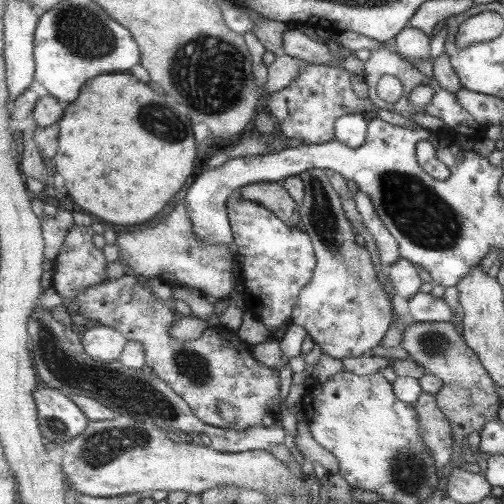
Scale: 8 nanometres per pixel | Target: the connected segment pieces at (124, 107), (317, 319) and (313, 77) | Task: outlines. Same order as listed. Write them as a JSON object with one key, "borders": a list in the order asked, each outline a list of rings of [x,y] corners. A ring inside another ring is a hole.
{"borders":[[[[129,73],[103,74],[99,77],[91,78],[83,87],[83,92],[79,100],[69,104],[65,109],[65,118],[61,120],[61,142],[59,142],[59,154],[55,158],[57,170],[65,178],[65,186],[69,188],[69,194],[75,198],[79,206],[83,206],[87,212],[111,222],[111,224],[141,224],[149,218],[153,218],[165,204],[167,200],[179,192],[187,176],[191,174],[193,160],[195,160],[195,140],[191,134],[190,120],[188,115],[179,114],[175,108],[167,106],[165,98],[155,94],[151,88],[147,88],[145,83],[141,83]]],[[[319,169],[303,170],[299,179],[304,187],[304,197],[299,203],[301,220],[297,227],[310,235],[317,265],[311,280],[299,291],[298,301],[291,313],[289,323],[301,326],[307,331],[311,340],[320,346],[322,352],[331,358],[341,360],[368,354],[371,348],[377,346],[392,322],[392,305],[386,292],[382,290],[383,286],[377,282],[369,253],[365,248],[359,248],[355,244],[351,226],[343,216],[342,206],[339,206],[338,194],[333,184],[326,178],[325,172]]],[[[307,65],[299,70],[298,77],[286,88],[267,96],[264,111],[279,125],[279,130],[287,138],[302,140],[305,145],[321,144],[334,138],[334,122],[340,117],[351,114],[361,114],[362,111],[377,112],[377,107],[369,100],[358,98],[352,91],[351,77],[361,74],[351,74],[339,66]]]]}

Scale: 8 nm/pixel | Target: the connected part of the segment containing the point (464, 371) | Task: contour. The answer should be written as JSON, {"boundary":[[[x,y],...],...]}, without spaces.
{"boundary":[[[410,322],[402,332],[400,346],[406,350],[409,358],[424,368],[425,372],[441,380],[441,388],[433,395],[438,409],[445,414],[445,417],[449,419],[450,426],[453,427],[454,439],[461,442],[471,432],[479,432],[486,422],[497,419],[501,402],[499,402],[499,396],[495,394],[493,380],[487,374],[480,360],[477,360],[478,355],[463,344],[463,338],[453,330],[453,326],[454,324],[449,324],[449,322]]]}

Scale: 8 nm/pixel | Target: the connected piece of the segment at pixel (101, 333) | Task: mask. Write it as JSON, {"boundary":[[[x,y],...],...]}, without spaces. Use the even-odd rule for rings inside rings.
{"boundary":[[[89,325],[82,329],[82,343],[95,360],[101,362],[119,361],[130,339],[114,327]]]}

